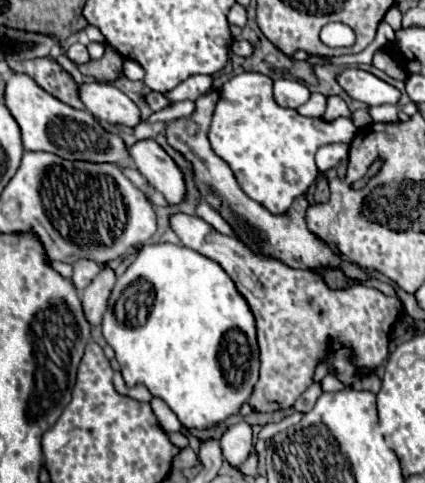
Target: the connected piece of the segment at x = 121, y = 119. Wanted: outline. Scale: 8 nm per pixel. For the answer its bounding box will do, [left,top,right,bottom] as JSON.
[81,84,141,128]

